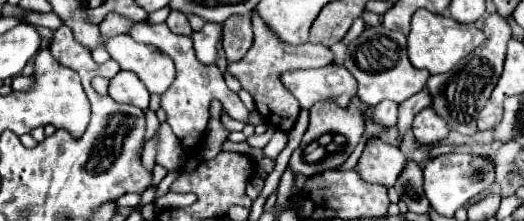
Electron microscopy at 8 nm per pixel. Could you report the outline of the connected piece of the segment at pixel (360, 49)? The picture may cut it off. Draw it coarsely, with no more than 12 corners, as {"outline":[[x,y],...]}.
{"outline":[[365,27],[343,63],[375,107],[425,89],[403,33]]}

